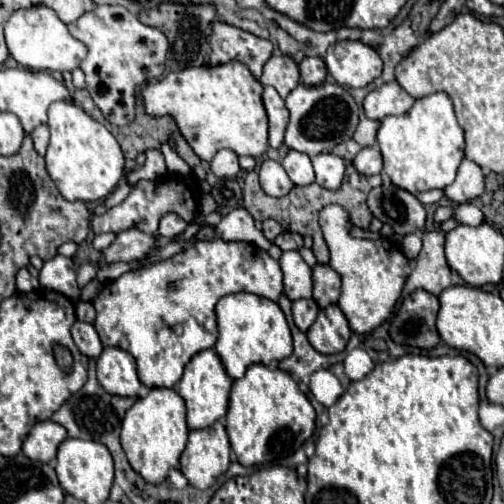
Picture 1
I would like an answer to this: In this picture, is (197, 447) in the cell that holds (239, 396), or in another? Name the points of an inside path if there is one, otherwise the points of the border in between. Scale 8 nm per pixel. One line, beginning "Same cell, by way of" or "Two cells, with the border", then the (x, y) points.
Two cells, with the border (223, 421), (226, 426), (226, 431), (228, 432), (233, 457)

